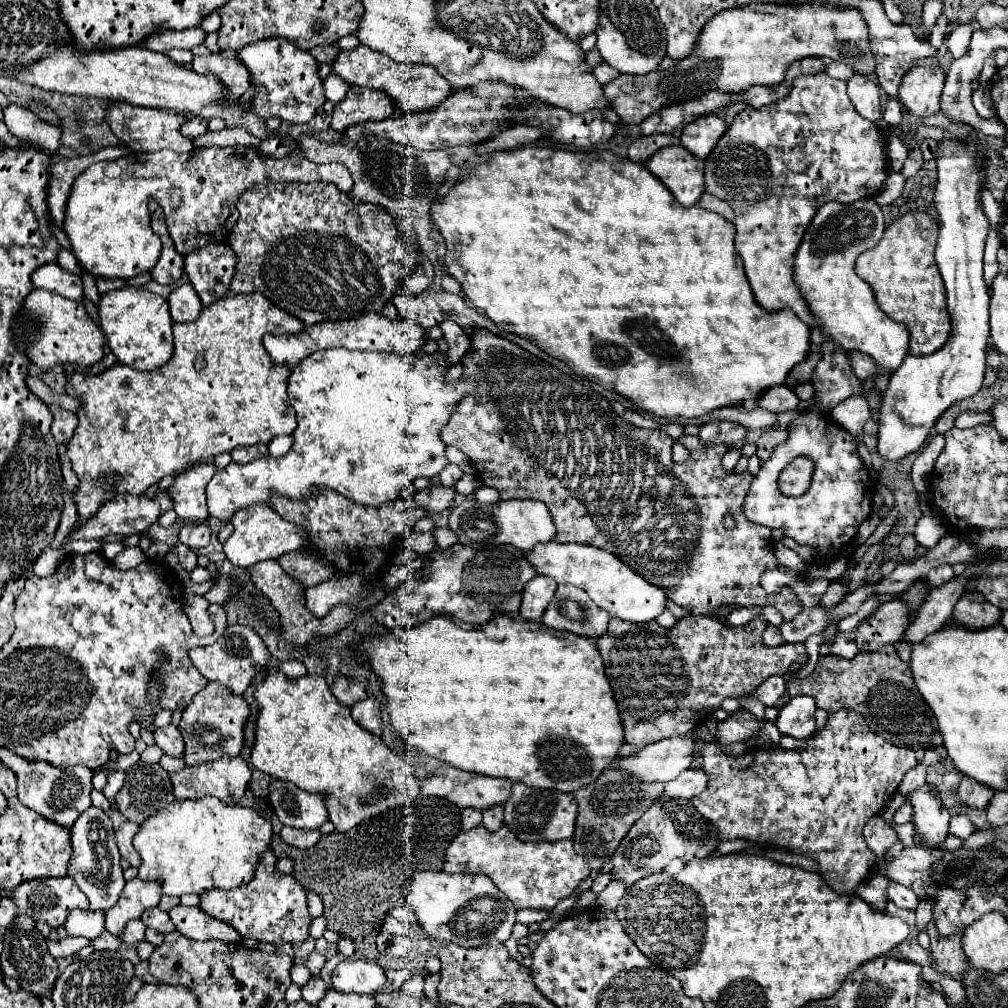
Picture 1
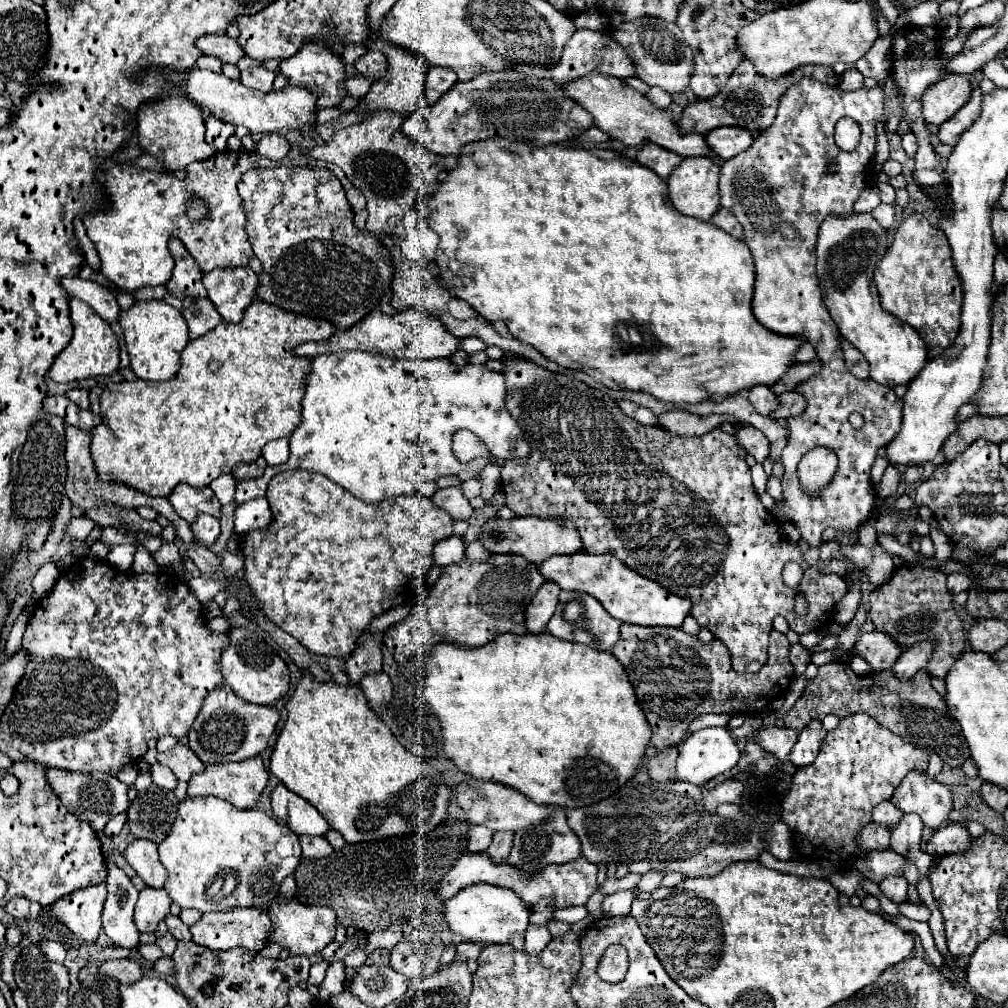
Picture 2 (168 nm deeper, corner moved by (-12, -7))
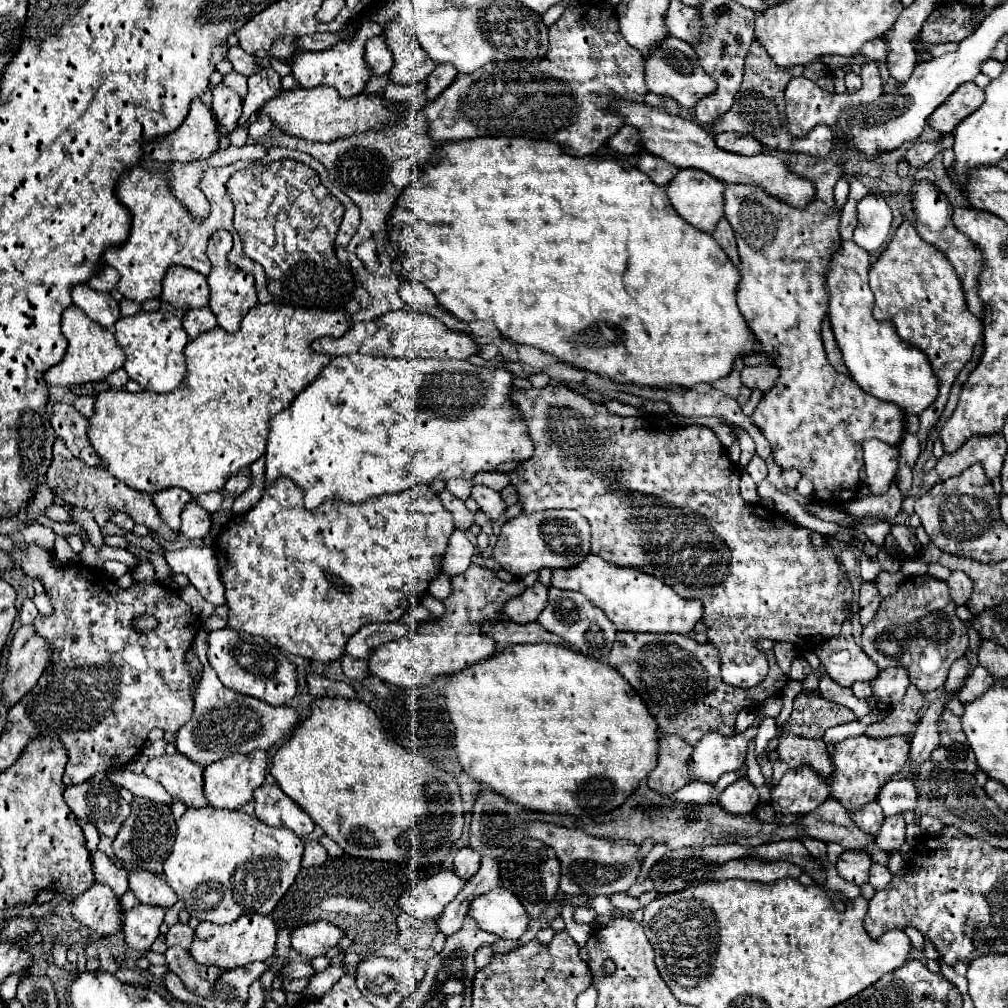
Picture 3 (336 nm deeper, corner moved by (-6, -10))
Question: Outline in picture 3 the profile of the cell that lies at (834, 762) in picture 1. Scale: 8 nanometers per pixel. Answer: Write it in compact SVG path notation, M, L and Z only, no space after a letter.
M857 736L847 738L837 744L833 762L837 764L837 774L833 774L827 784L833 792L833 796L847 808L855 810L869 802L875 802L877 792L881 786L889 780L891 774L897 774L901 766L905 764L909 754L909 740L905 736L891 736L891 738L869 738L869 736Z

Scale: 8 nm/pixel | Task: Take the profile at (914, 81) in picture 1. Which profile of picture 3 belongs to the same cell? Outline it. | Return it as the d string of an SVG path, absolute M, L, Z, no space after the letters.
M969 82L969 84L961 86L961 90L955 90L945 100L945 104L941 104L929 116L931 128L935 128L939 134L953 134L957 124L963 122L965 116L973 114L981 106L983 98L985 98L985 92L977 84Z

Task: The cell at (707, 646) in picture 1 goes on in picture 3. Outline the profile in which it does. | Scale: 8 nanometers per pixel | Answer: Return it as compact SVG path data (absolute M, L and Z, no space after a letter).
M617 632L615 646L609 654L609 664L613 664L625 680L637 690L649 712L655 716L659 724L659 732L663 734L677 734L685 738L689 744L697 744L707 732L719 732L723 736L733 736L735 734L735 718L741 710L757 710L767 698L767 686L769 686L769 696L781 694L783 686L787 684L783 680L783 672L775 662L773 650L769 650L769 674L767 678L755 686L755 688L735 688L729 686L721 680L721 658L719 650L707 642L707 644L697 644L691 636L681 636L681 634L631 634L631 632Z

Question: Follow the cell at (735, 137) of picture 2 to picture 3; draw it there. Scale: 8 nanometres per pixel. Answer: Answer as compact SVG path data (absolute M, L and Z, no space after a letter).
M723 132L715 136L715 142L721 150L733 152L733 154L743 154L743 156L755 156L763 152L761 142L757 142L751 136L743 136L743 134L733 134L733 132Z

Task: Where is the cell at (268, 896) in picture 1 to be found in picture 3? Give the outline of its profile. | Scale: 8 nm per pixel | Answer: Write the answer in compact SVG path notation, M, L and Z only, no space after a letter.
M319 920L313 924L305 924L297 930L291 932L291 946L305 958L317 958L317 956L325 956L329 948L335 948L339 944L339 940L345 936L345 932L341 932L337 926Z

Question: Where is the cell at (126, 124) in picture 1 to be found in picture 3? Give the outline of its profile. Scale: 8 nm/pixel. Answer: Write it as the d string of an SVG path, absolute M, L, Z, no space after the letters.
M197 98L197 100L193 100L191 110L189 110L187 118L183 120L183 124L179 126L179 130L157 142L145 144L145 154L157 162L195 162L201 158L209 158L217 148L219 148L217 120L213 118L213 110Z

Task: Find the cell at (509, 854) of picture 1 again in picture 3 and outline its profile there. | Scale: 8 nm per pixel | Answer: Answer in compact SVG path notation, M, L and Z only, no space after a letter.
M441 870L405 890L405 894L401 894L397 900L397 906L417 920L431 920L441 916L443 908L457 896L463 886L465 880L461 880L455 872Z

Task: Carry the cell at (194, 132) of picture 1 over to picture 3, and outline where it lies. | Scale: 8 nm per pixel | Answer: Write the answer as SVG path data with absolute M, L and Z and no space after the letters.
M217 84L211 92L213 92L211 108L213 108L215 118L219 122L221 134L235 130L237 120L241 116L241 96L225 84Z

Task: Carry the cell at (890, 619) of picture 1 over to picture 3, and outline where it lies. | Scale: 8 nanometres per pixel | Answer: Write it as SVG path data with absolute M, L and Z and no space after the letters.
M845 632L825 640L815 654L825 666L829 678L841 686L851 686L857 680L871 682L879 674L879 668L873 664L873 660L855 644L851 634Z

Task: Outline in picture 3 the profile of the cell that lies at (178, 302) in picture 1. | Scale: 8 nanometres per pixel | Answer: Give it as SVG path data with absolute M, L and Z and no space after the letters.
M207 306L197 308L197 310L187 310L183 316L183 328L191 340L201 336L207 330L213 330L215 326L217 326L217 318Z

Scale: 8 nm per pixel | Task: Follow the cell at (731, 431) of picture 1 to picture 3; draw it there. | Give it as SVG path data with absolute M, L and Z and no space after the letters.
M757 454L751 458L751 462L747 464L747 474L755 480L755 482L761 482L767 478L767 466L765 466L765 460L761 460Z

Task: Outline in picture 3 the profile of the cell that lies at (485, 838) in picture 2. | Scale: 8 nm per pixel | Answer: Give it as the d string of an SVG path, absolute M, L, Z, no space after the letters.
M461 848L455 854L455 874L459 874L459 878L473 878L473 874L477 874L477 866L481 864L481 858L475 850L471 848Z

